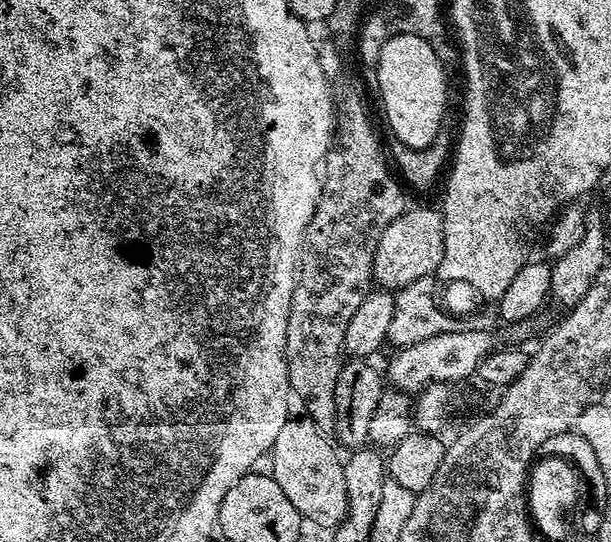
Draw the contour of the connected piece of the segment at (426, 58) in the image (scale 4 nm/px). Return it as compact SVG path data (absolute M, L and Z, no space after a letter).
M392 34L379 54L379 82L377 93L383 98L383 115L391 126L393 139L413 150L423 150L443 128L443 115L449 106L447 75L443 72L444 60L421 37Z

